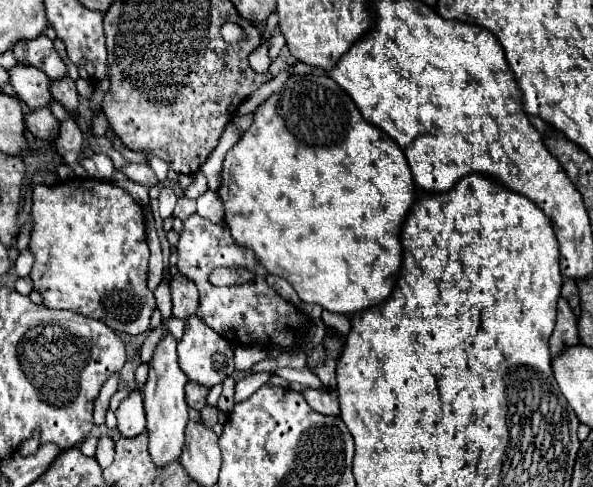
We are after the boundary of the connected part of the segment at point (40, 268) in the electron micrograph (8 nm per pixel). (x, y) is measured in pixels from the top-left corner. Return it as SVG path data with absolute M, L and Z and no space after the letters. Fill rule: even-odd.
M87 178L87 180L67 180L67 182L59 182L53 186L45 186L45 184L37 184L33 188L33 210L31 210L33 218L35 218L35 226L31 232L31 242L29 248L35 254L35 264L31 268L31 280L35 284L35 290L43 296L43 304L49 308L59 308L59 310L73 310L77 314L101 320L103 324L107 324L111 330L115 330L117 334L125 332L125 334L143 334L149 330L149 318L153 314L153 310L157 308L155 304L155 296L153 292L147 288L147 264L149 264L149 246L145 242L145 216L143 216L143 208L131 198L131 194L111 182L103 182L103 180L95 180L95 178ZM133 300L139 302L139 306L133 306Z

